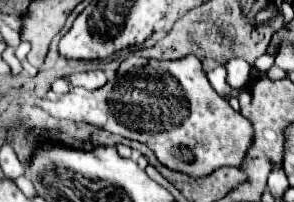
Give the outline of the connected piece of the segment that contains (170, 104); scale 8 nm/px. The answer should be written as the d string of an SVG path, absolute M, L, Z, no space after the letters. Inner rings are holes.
M188 55L178 61L130 57L120 65L118 79L104 87L94 91L76 87L56 101L36 99L36 105L52 117L86 121L140 141L154 151L162 165L192 177L210 175L218 167L240 167L250 147L252 125L210 87L198 57Z

